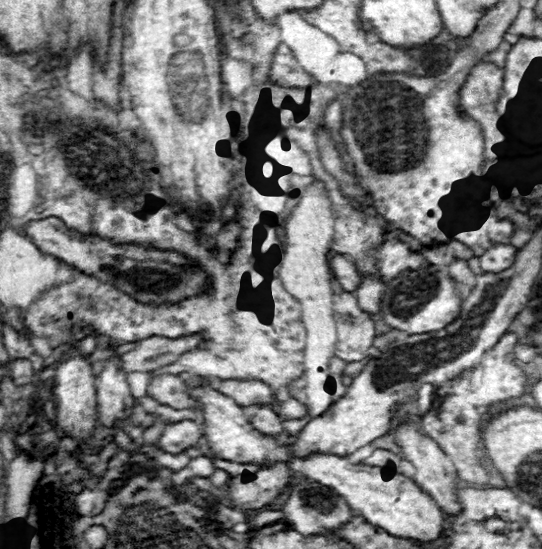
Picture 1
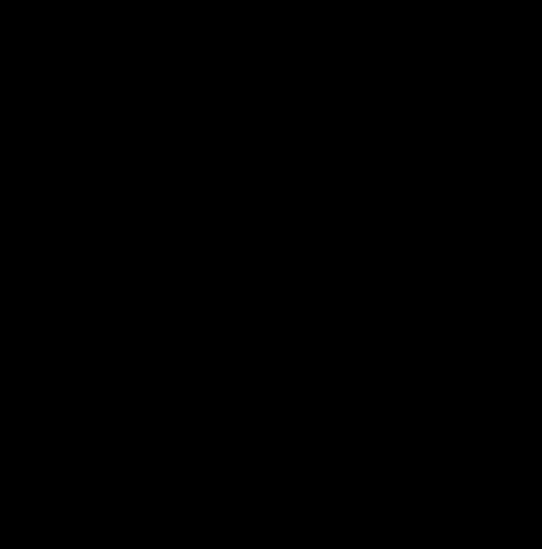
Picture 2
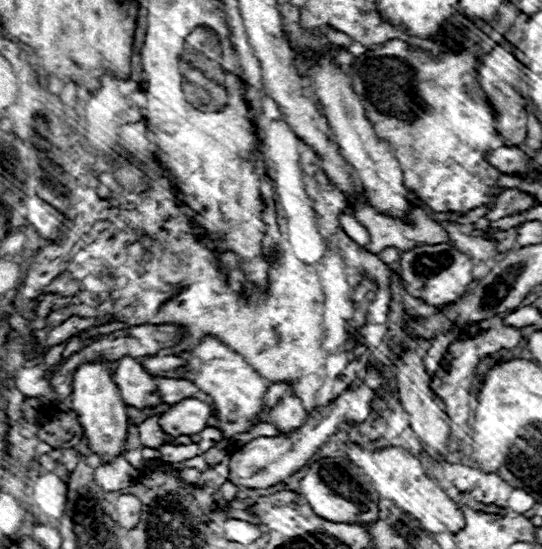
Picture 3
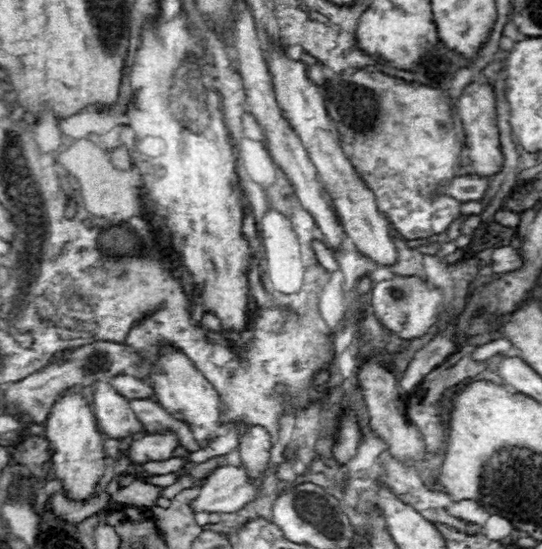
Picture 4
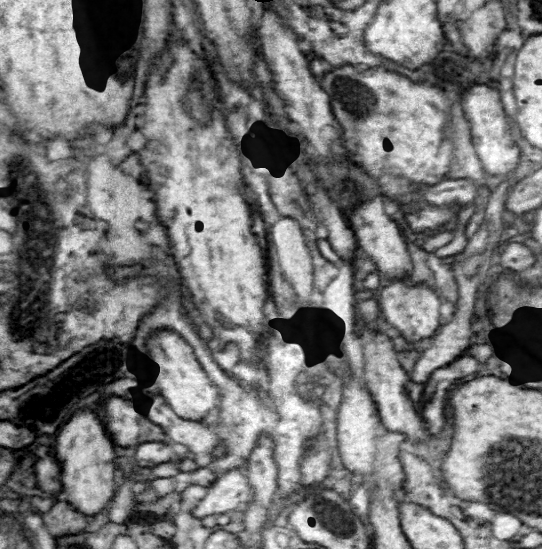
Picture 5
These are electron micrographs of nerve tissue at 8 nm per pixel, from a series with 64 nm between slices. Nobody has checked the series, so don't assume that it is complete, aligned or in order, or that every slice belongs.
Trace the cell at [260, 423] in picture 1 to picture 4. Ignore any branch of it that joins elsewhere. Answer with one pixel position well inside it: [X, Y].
[256, 445]

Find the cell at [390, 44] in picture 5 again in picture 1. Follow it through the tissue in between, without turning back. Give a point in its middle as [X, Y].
[401, 10]

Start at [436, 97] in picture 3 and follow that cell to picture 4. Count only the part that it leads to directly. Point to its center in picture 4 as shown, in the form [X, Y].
[402, 139]

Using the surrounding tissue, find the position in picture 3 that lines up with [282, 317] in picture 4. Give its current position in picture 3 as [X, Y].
[309, 285]

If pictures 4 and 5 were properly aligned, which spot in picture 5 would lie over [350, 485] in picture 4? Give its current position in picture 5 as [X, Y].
[361, 484]

